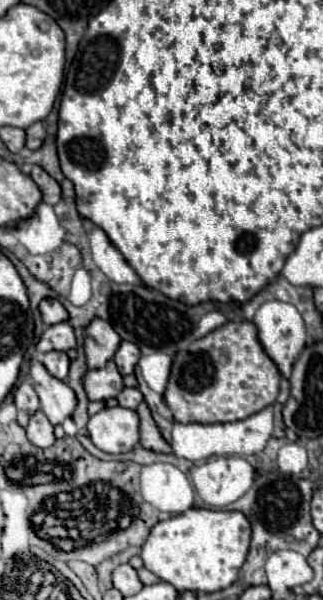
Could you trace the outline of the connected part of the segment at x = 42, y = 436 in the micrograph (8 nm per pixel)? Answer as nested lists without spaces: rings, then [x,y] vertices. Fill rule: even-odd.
[[[40,410],[34,416],[30,416],[30,422],[26,426],[26,436],[38,448],[48,448],[56,440],[54,438],[54,426],[50,424],[50,420]]]

